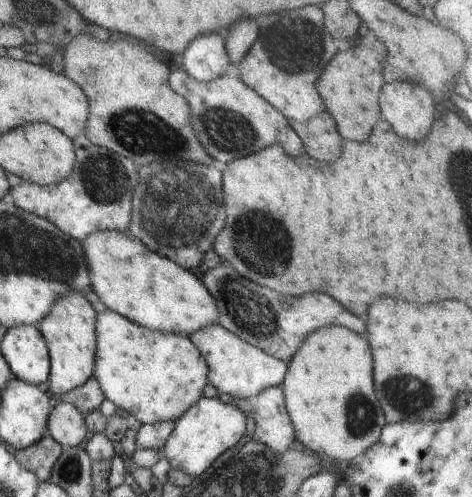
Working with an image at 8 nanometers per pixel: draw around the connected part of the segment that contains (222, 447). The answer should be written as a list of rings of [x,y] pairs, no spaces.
[[[202,396],[194,406],[191,406],[180,418],[177,418],[172,434],[167,438],[160,453],[169,460],[172,467],[183,470],[192,478],[200,476],[220,454],[240,442],[240,438],[246,434],[246,417],[245,412],[233,403],[224,403],[218,397],[206,398]]]

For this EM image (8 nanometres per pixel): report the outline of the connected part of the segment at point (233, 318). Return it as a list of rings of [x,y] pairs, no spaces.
[[[221,262],[216,268],[203,269],[200,272],[204,272],[203,286],[215,300],[217,323],[244,342],[287,364],[307,334],[313,333],[320,327],[342,324],[358,334],[366,332],[366,324],[360,318],[352,316],[348,310],[344,310],[336,300],[332,300],[326,294],[310,292],[300,298],[282,296],[264,286],[260,288],[254,282],[248,282],[246,278],[240,278],[240,274],[236,274],[236,270],[227,262]]]

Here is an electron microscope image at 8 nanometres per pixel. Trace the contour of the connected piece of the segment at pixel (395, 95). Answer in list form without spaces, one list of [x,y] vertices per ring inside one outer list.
[[[389,82],[379,92],[382,116],[392,124],[396,134],[408,140],[426,138],[439,111],[433,94],[425,86],[412,82]]]

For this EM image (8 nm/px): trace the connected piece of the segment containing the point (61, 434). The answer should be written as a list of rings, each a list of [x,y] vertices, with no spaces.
[[[55,401],[47,420],[48,432],[62,448],[78,447],[90,436],[85,416],[72,403]]]

